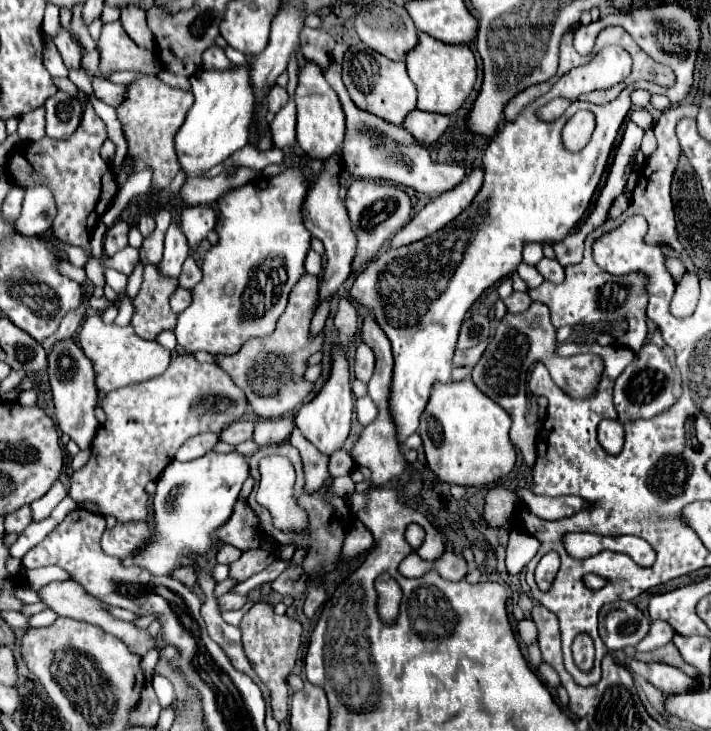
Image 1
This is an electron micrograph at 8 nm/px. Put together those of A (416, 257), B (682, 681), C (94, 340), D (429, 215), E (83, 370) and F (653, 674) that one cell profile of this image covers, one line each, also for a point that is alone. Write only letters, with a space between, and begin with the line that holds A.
A
B F
C
D
E

